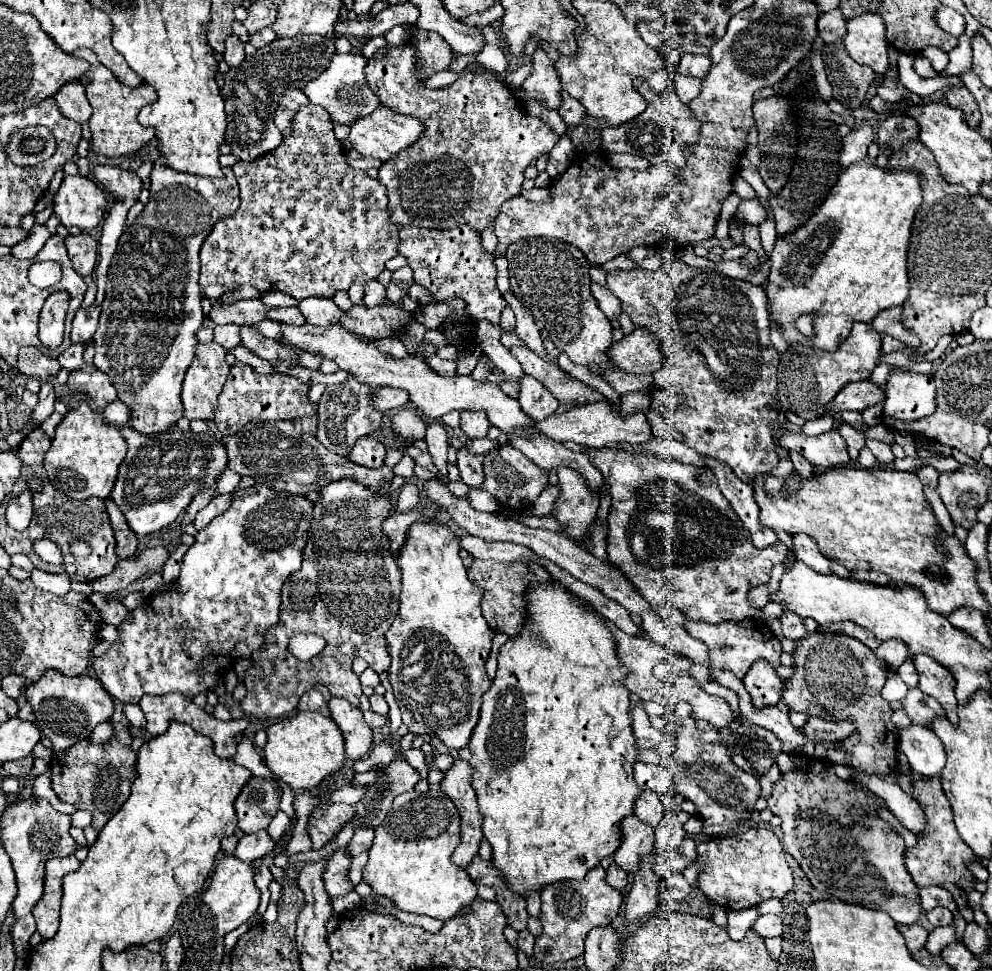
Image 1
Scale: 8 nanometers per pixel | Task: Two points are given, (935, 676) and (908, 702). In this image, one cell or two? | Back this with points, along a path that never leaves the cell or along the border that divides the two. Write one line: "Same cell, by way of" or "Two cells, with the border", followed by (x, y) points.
Two cells, with the border (918, 687), (923, 693), (937, 698), (942, 708), (945, 708), (945, 717)

